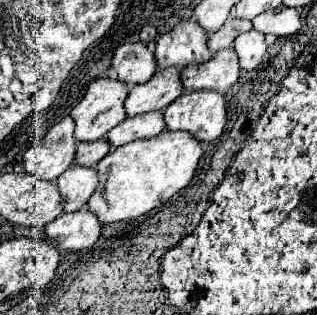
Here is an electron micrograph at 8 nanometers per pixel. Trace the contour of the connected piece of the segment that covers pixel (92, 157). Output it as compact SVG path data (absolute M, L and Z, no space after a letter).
M100 139L98 143L78 143L76 159L74 163L80 167L96 167L96 163L110 151L110 145L106 139Z

